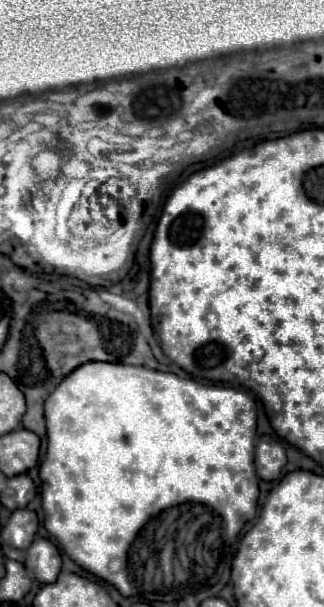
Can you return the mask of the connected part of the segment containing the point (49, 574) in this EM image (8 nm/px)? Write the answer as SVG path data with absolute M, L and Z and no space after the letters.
M36 538L26 552L26 568L40 582L54 582L60 572L62 560L58 548L48 538Z

